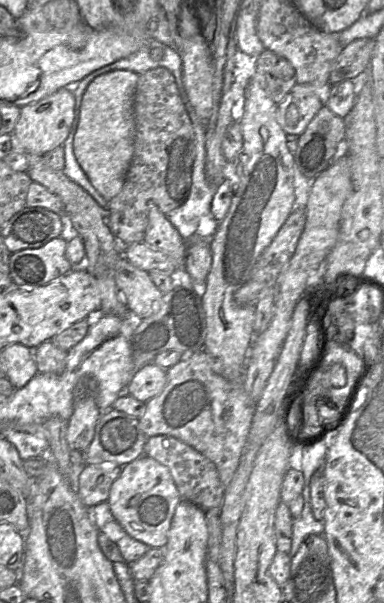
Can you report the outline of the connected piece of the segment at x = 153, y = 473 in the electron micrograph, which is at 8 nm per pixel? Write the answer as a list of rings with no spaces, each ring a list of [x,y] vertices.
[[[143,454],[122,467],[120,475],[111,485],[108,504],[112,515],[122,528],[134,539],[151,547],[163,547],[167,543],[168,530],[181,497],[169,469],[155,459]]]

